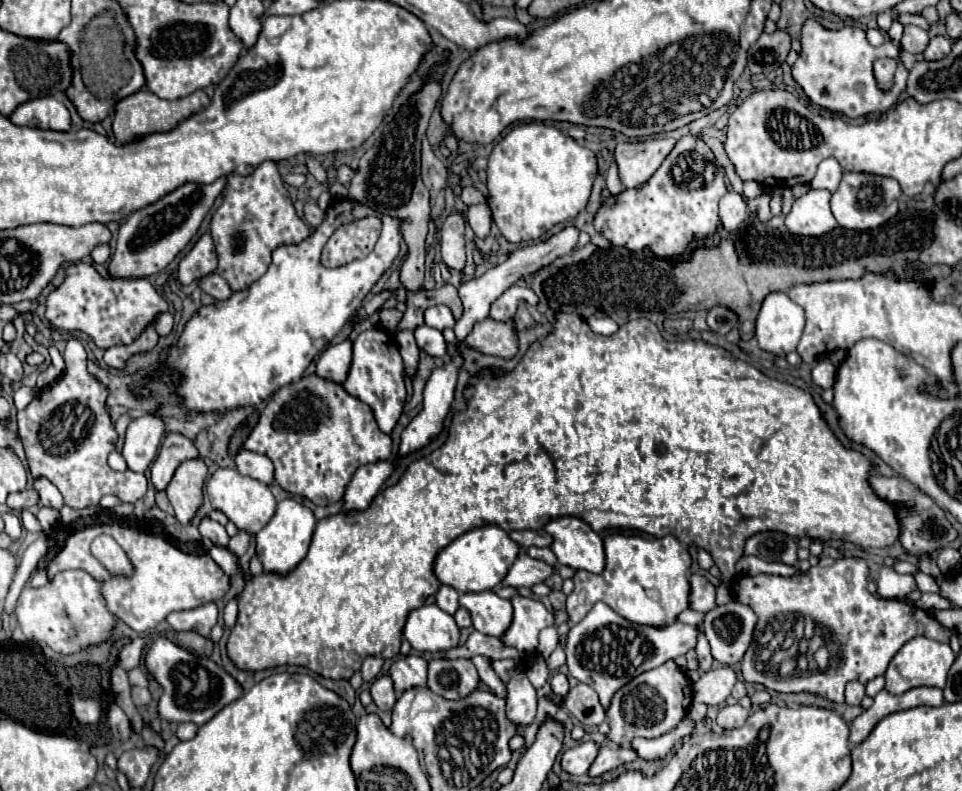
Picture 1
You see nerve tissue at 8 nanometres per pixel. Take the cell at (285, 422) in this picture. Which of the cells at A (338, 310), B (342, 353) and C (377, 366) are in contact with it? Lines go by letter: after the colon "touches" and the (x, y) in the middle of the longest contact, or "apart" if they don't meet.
A: touches (282, 386)
B: touches (327, 380)
C: touches (369, 408)

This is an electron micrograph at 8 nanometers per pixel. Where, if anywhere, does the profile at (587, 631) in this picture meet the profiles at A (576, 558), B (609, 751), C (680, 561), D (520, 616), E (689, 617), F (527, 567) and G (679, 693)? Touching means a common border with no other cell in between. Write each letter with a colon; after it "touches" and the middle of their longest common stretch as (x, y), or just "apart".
A: apart
B: apart
C: touches (621, 616)
D: apart
E: touches (686, 624)
F: apart
G: touches (633, 678)

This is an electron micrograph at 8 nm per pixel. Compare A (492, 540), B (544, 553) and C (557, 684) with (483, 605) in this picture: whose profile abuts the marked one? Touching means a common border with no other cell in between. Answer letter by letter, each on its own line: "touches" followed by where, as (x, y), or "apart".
A: touches (476, 591)
B: apart
C: apart

